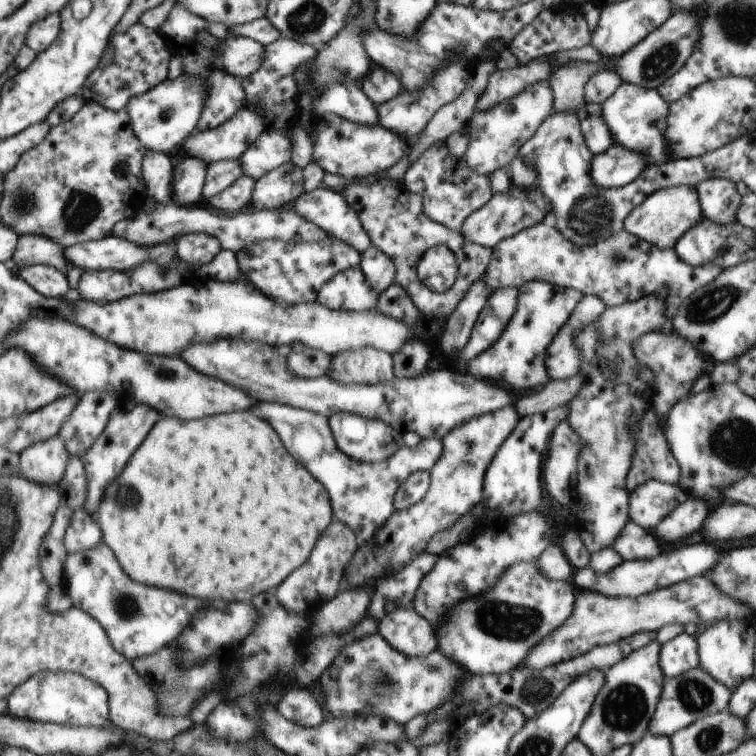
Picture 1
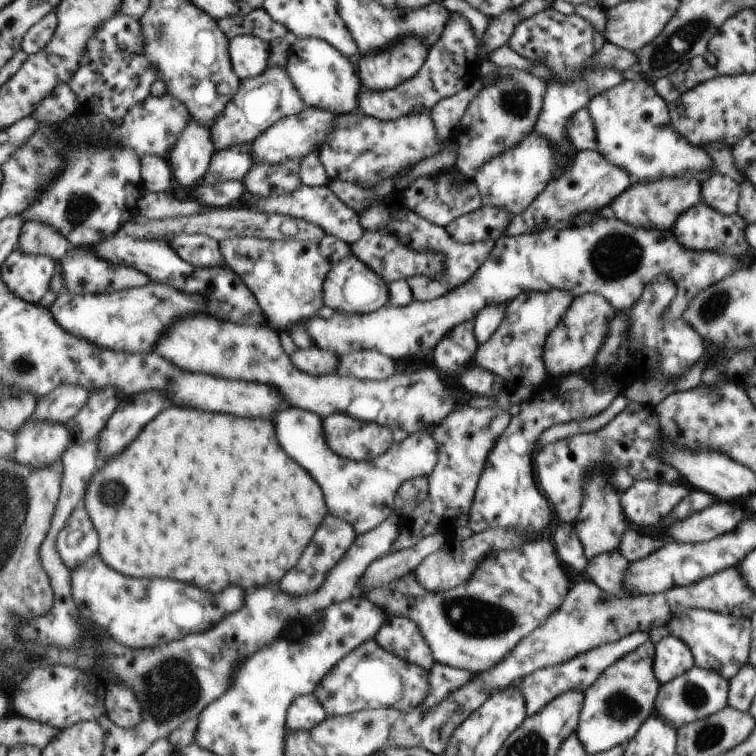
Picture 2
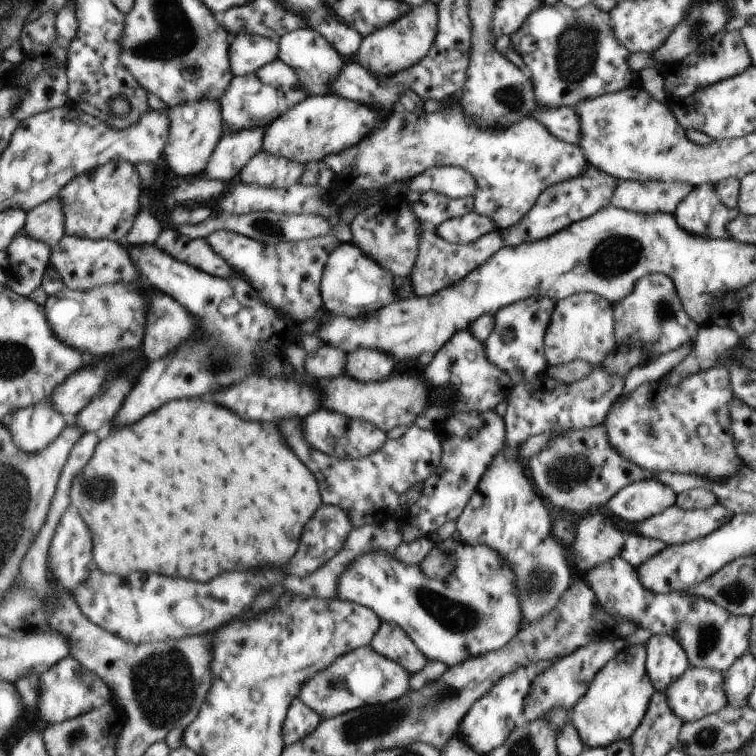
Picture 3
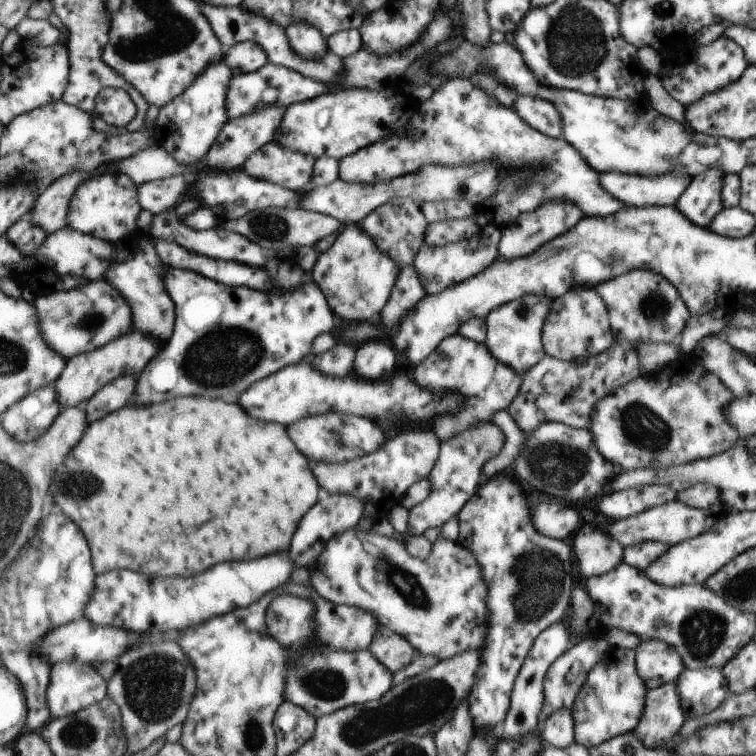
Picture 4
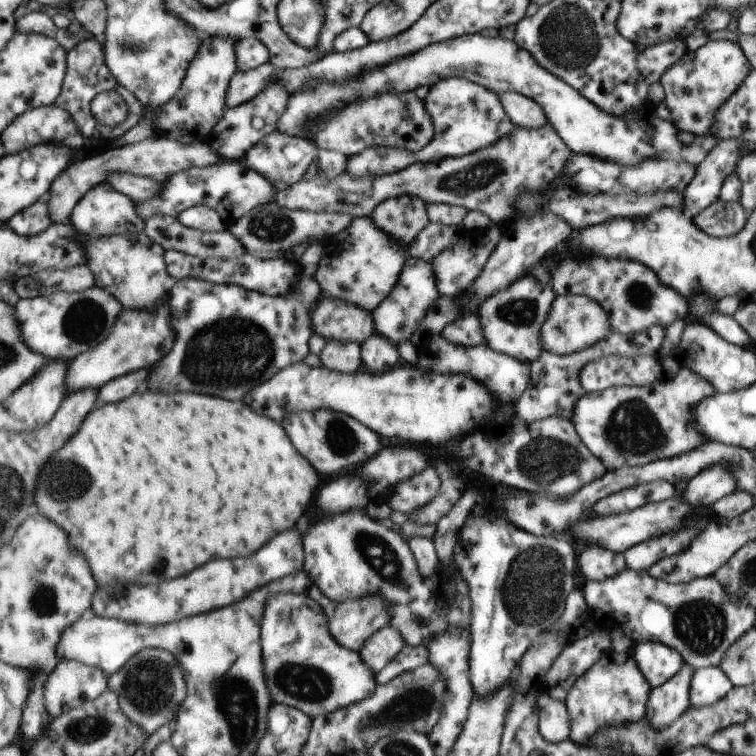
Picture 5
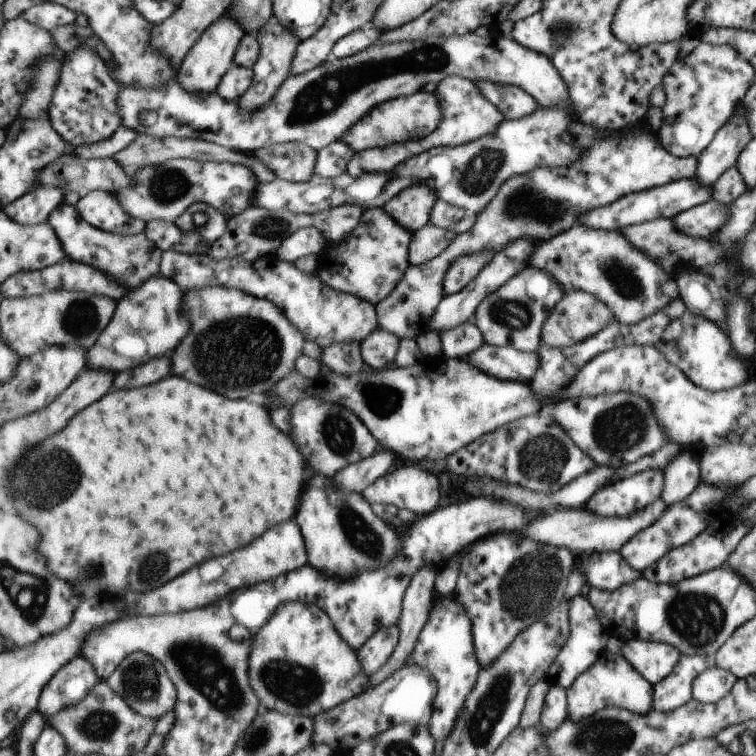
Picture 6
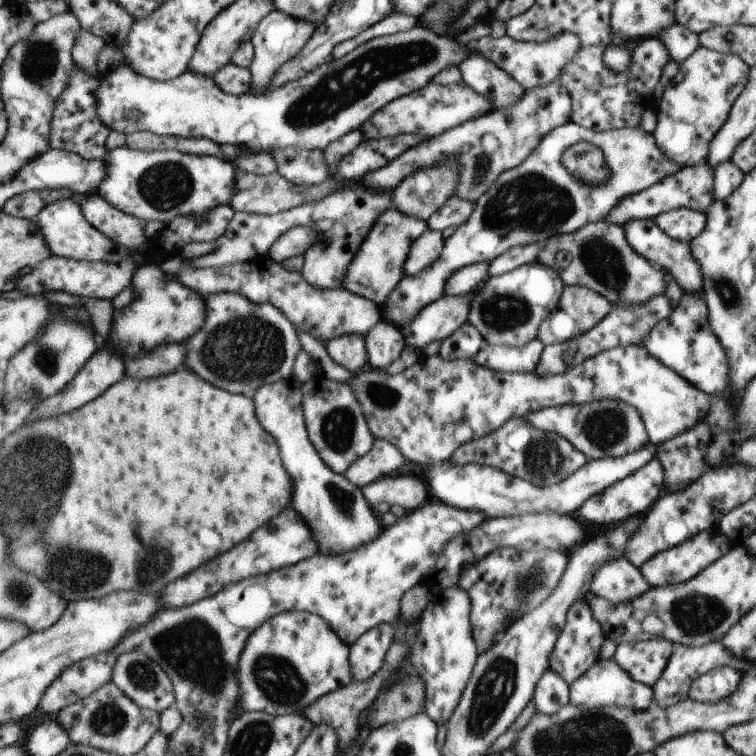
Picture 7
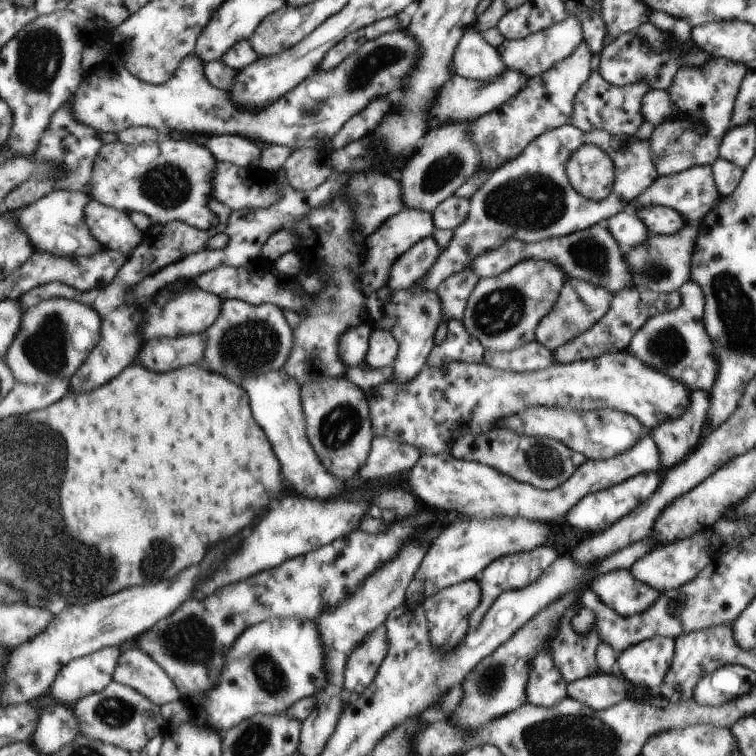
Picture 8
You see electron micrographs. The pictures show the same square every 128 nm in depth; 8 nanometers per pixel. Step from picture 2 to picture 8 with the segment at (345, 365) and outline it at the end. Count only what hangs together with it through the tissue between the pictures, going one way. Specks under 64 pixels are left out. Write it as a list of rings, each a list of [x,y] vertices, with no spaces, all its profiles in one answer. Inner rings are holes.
[[[386,328],[374,329],[370,334],[368,366],[371,369],[393,366],[396,352],[400,350],[400,345],[393,333]]]

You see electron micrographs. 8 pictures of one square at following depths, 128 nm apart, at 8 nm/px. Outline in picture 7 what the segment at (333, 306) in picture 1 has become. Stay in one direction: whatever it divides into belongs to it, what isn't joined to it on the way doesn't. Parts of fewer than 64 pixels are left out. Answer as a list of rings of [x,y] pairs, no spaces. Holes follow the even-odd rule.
[[[394,207],[388,208],[384,214],[380,214],[374,220],[368,236],[364,238],[358,252],[354,254],[344,276],[344,288],[350,288],[354,294],[366,297],[382,306],[402,280],[406,259],[409,258],[413,243],[420,239],[426,230],[429,230],[427,221],[404,216]]]

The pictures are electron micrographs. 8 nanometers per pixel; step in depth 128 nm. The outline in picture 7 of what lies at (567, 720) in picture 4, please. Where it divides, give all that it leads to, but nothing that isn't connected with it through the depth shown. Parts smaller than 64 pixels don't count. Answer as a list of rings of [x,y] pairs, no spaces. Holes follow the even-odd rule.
[[[546,670],[534,691],[534,706],[542,714],[556,714],[569,703],[569,684],[553,670]]]

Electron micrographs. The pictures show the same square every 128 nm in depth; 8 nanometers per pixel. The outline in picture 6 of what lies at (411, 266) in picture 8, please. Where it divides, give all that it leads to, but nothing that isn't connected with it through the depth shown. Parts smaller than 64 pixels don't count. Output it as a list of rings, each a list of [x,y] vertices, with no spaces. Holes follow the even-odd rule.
[[[430,224],[414,231],[413,242],[409,244],[409,264],[420,266],[436,258],[450,246],[456,235],[453,229],[444,229]]]

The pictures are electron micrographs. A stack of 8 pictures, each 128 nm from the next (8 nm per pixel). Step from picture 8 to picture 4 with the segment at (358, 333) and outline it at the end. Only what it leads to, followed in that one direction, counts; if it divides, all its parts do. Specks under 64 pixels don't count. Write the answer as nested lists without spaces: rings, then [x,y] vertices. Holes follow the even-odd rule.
[[[335,344],[330,350],[315,356],[313,363],[318,372],[328,376],[344,378],[346,374],[352,374],[352,364],[357,350],[348,344]]]

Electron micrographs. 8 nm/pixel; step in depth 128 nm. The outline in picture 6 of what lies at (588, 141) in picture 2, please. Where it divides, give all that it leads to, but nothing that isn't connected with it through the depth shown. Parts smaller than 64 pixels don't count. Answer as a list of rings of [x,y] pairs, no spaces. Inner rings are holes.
[[[479,80],[476,85],[482,96],[501,110],[504,119],[520,120],[538,110],[537,100],[534,100],[534,97],[530,96],[529,92],[524,92],[522,88],[494,84],[488,80]]]

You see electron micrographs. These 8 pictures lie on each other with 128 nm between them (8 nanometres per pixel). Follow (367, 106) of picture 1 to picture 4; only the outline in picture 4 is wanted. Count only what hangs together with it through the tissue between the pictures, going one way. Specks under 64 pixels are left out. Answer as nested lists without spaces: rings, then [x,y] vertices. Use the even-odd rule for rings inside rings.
[[[294,22],[286,26],[290,44],[308,60],[318,60],[329,51],[328,41],[322,36],[321,29],[308,22]]]

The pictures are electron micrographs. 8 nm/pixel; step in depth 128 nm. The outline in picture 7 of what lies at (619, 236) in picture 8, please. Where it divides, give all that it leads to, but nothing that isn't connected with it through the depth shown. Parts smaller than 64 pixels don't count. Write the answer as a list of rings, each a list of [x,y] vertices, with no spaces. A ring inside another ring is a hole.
[[[655,219],[636,220],[636,222],[632,220],[623,228],[625,229],[625,236],[629,238],[633,248],[652,261],[657,268],[666,271],[674,278],[684,294],[694,294],[694,292],[702,294],[702,270],[700,270],[698,262],[692,258],[689,244],[678,242],[668,234],[664,234],[664,231],[656,224]]]

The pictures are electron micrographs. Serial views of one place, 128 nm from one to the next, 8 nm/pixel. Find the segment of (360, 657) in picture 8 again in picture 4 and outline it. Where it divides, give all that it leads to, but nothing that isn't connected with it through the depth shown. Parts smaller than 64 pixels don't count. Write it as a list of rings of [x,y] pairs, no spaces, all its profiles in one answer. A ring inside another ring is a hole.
[[[384,625],[380,626],[368,649],[392,673],[406,668],[416,655],[416,650],[406,637]]]

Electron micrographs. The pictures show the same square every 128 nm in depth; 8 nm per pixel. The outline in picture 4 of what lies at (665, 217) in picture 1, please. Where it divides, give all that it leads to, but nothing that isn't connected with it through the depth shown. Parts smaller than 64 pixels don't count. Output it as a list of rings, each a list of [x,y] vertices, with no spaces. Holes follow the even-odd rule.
[[[621,172],[598,174],[602,188],[613,193],[616,200],[633,207],[671,206],[689,188],[693,178],[666,172],[660,176],[638,176]]]

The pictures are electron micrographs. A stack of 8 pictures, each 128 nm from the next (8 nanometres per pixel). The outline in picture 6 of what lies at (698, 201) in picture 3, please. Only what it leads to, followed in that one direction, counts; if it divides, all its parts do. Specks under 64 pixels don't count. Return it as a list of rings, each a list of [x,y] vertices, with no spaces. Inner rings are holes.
[[[738,104],[728,122],[716,132],[714,140],[697,157],[695,179],[706,188],[714,188],[721,174],[737,166],[738,156],[752,139],[746,122],[746,110]]]

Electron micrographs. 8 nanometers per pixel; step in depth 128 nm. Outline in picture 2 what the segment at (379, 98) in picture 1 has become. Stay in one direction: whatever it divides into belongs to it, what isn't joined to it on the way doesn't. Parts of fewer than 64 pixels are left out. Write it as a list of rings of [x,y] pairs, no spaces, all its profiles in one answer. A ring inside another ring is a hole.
[[[404,36],[392,48],[380,50],[372,56],[360,56],[358,76],[362,76],[366,88],[394,88],[420,70],[429,48],[418,36]]]

